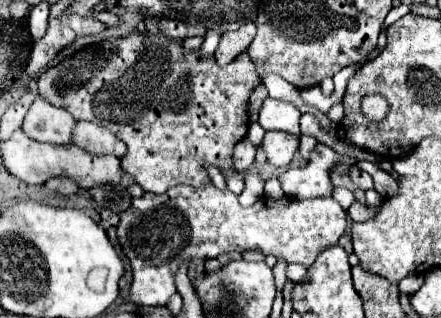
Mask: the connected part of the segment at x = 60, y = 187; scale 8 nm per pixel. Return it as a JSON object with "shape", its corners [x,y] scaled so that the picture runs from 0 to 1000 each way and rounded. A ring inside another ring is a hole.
{"shape":[[[120,560],[102,585],[107,585],[107,597],[120,597],[120,604],[143,610],[143,616],[175,610],[175,597],[179,597],[179,585],[166,566],[156,566],[156,560]]]}

